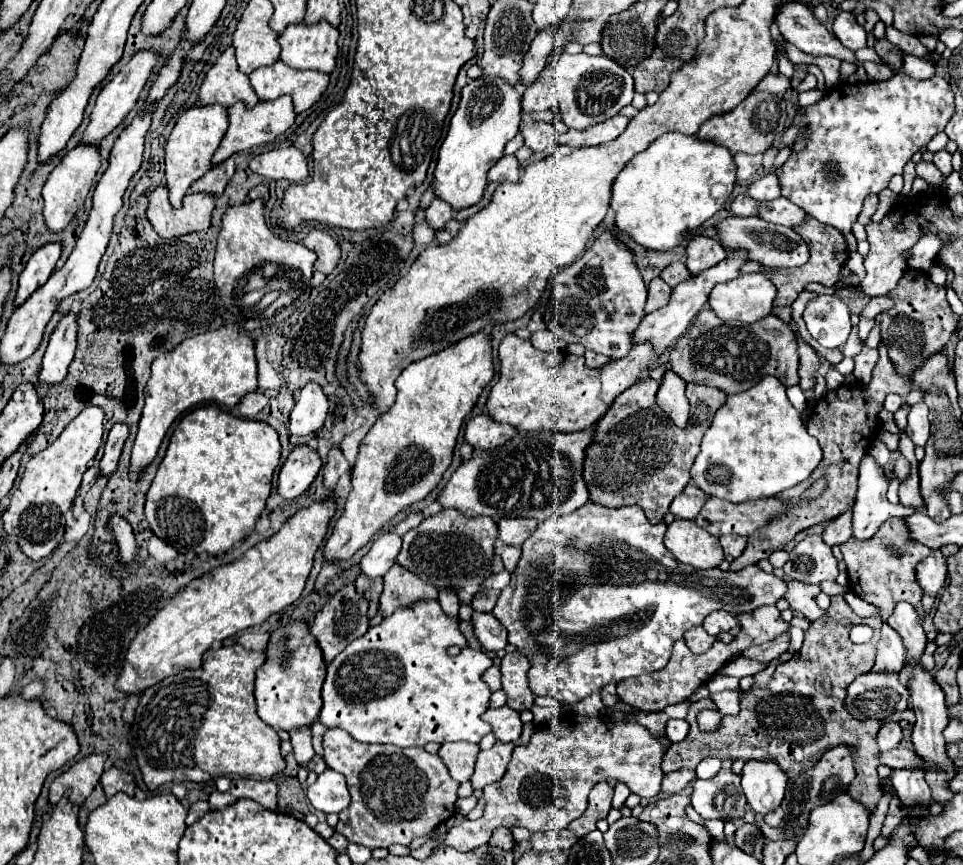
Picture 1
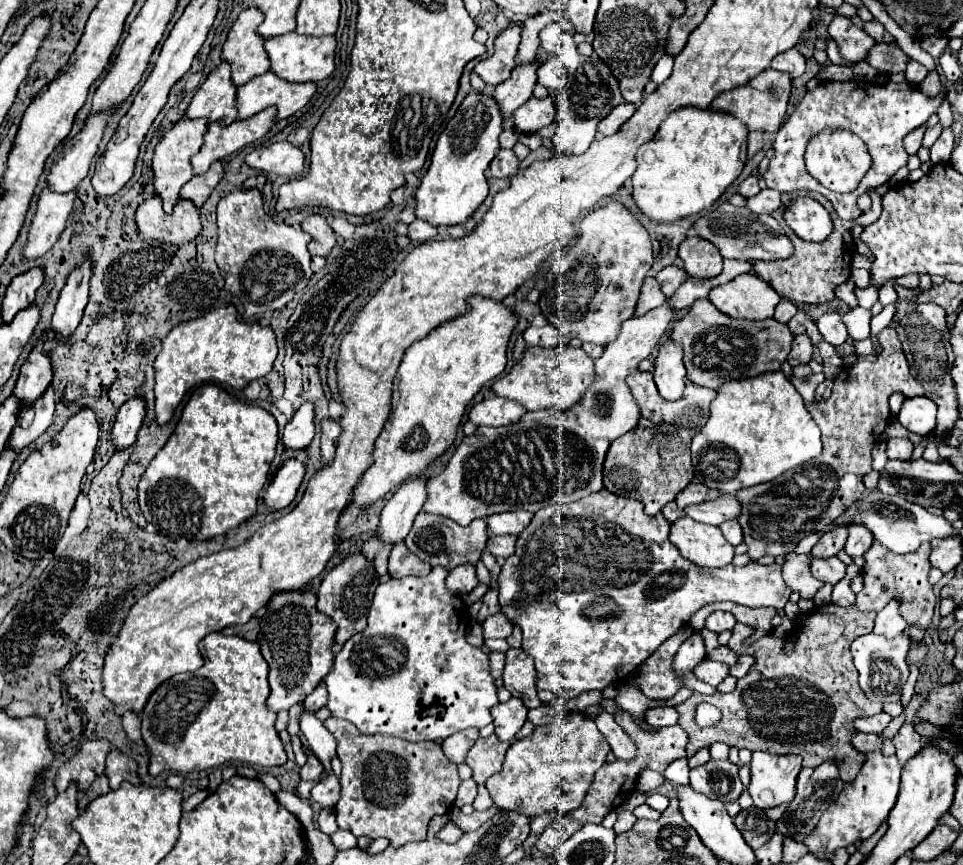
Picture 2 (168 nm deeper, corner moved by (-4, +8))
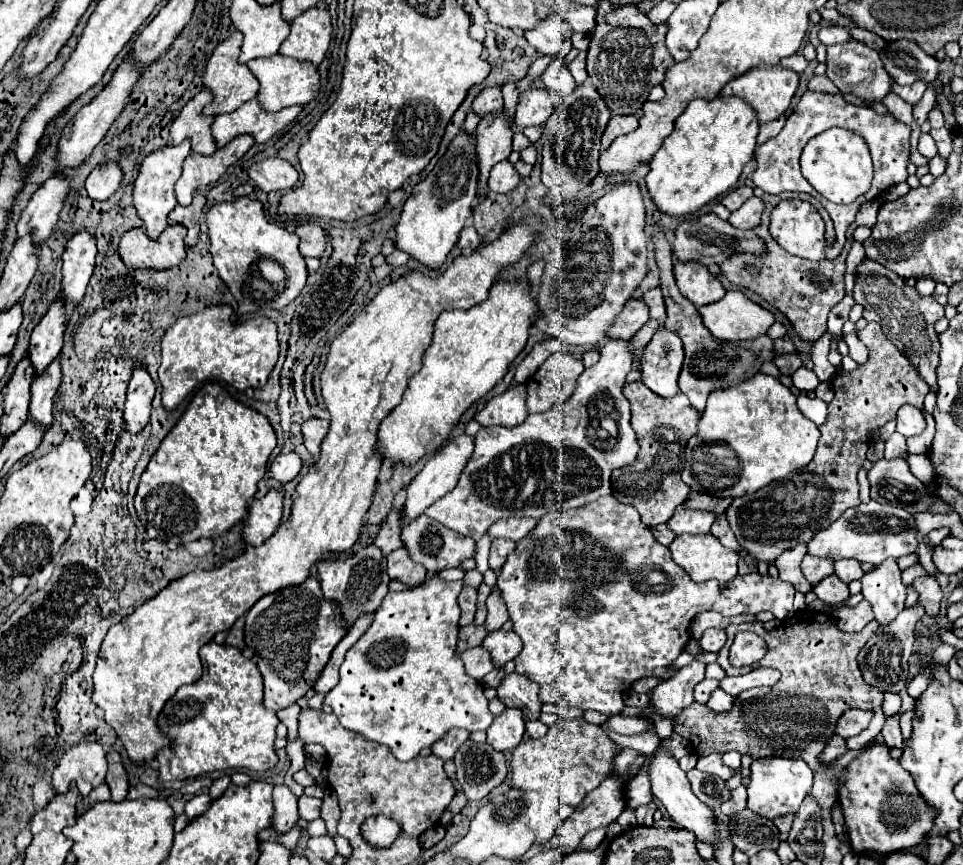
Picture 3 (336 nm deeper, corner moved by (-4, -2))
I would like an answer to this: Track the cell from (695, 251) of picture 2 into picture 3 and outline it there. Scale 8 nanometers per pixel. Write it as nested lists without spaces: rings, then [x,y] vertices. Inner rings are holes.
[[[694,261],[674,263],[674,277],[680,293],[688,297],[696,307],[714,303],[726,293],[724,285],[708,271],[708,267]]]

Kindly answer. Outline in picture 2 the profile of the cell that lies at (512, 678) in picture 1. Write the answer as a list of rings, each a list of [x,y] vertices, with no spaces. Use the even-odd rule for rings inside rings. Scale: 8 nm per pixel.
[[[508,649],[502,679],[504,687],[512,693],[512,697],[522,699],[526,709],[542,705],[536,695],[536,669],[532,657],[524,655],[522,649]]]

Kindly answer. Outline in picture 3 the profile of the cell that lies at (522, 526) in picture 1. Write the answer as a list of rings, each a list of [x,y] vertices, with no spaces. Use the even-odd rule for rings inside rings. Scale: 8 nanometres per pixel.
[[[500,519],[496,521],[496,525],[492,525],[492,529],[488,529],[490,539],[510,539],[510,541],[520,541],[522,537],[526,537],[534,525],[538,521],[536,519]]]

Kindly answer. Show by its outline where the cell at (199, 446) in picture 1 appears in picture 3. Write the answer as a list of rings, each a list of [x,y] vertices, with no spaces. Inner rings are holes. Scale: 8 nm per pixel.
[[[218,383],[202,385],[142,473],[134,507],[146,533],[152,539],[176,547],[202,537],[220,537],[242,523],[248,515],[248,503],[256,495],[260,479],[266,475],[266,465],[274,447],[276,433],[262,413],[234,401]]]

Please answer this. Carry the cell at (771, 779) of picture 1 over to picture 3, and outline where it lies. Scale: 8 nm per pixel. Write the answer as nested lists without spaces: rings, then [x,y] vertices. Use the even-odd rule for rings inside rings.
[[[770,757],[758,759],[750,765],[750,785],[748,785],[748,809],[760,817],[780,817],[786,813],[796,813],[804,797],[812,789],[812,769],[802,759],[784,759]]]

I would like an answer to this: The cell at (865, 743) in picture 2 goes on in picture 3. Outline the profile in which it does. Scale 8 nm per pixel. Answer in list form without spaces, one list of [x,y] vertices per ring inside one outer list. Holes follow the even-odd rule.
[[[836,735],[836,737],[832,737],[832,739],[830,739],[828,747],[824,749],[824,757],[826,757],[826,761],[828,761],[828,763],[832,763],[832,761],[836,761],[840,755],[844,755],[846,751],[848,751],[846,741],[844,741],[840,735]]]

